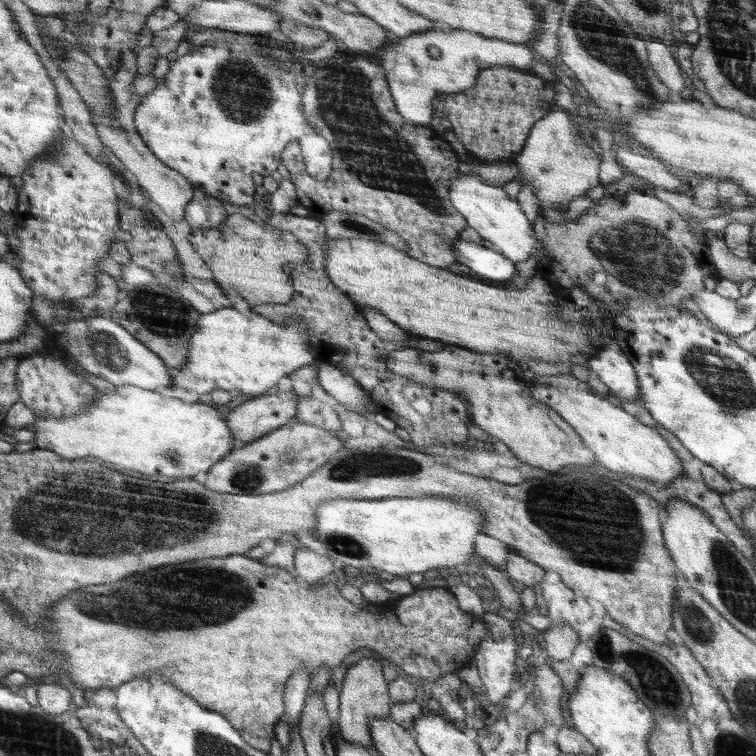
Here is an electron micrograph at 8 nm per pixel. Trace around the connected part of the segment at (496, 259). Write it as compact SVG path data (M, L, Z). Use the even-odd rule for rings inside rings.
M458 238L454 242L455 258L460 265L466 265L470 270L490 280L512 280L516 278L516 264L498 252Z

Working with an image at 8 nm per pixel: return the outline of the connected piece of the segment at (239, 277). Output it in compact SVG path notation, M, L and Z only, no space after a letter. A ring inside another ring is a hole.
M240 213L228 215L226 222L218 228L192 230L188 240L212 270L213 280L222 287L222 293L227 296L229 291L235 290L250 306L290 302L292 286L282 266L302 265L309 258L306 245L300 243L292 231L282 231L280 235L268 232Z

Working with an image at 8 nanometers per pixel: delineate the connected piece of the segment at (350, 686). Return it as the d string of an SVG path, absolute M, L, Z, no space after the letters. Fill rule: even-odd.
M361 658L354 664L350 664L342 685L342 690L339 692L339 717L336 724L340 730L336 736L344 742L372 749L374 738L371 737L370 722L389 719L392 707L380 662L374 658Z

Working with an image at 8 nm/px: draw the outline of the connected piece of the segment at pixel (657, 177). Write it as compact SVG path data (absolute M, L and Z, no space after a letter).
M618 147L614 150L616 162L627 172L641 176L651 184L662 187L668 191L677 192L688 188L691 181L688 178L678 177L671 174L657 158L650 158L646 155L635 154L634 152Z

